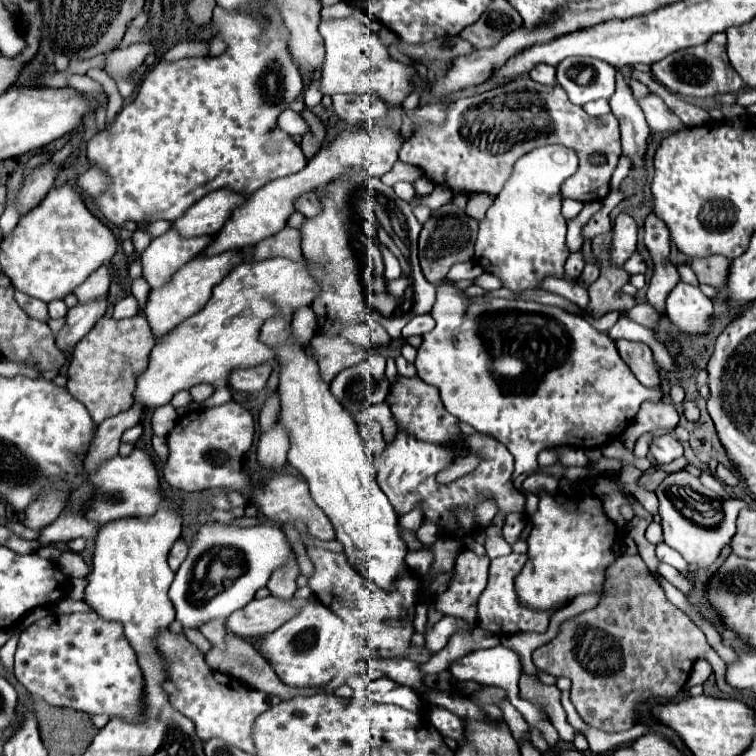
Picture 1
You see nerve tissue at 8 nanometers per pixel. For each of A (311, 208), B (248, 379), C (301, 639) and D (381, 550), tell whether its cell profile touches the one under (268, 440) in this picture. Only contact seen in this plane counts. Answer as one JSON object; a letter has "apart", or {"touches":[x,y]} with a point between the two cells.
{"A":"apart","B":"apart","C":"apart","D":{"touches":[288,438]}}

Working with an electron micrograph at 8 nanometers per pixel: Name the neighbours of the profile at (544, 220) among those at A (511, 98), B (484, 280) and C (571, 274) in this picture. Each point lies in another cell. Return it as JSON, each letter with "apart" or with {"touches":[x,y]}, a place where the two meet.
{"A":{"touches":[543,146]},"B":{"touches":[495,276]},"C":{"touches":[564,266]}}

